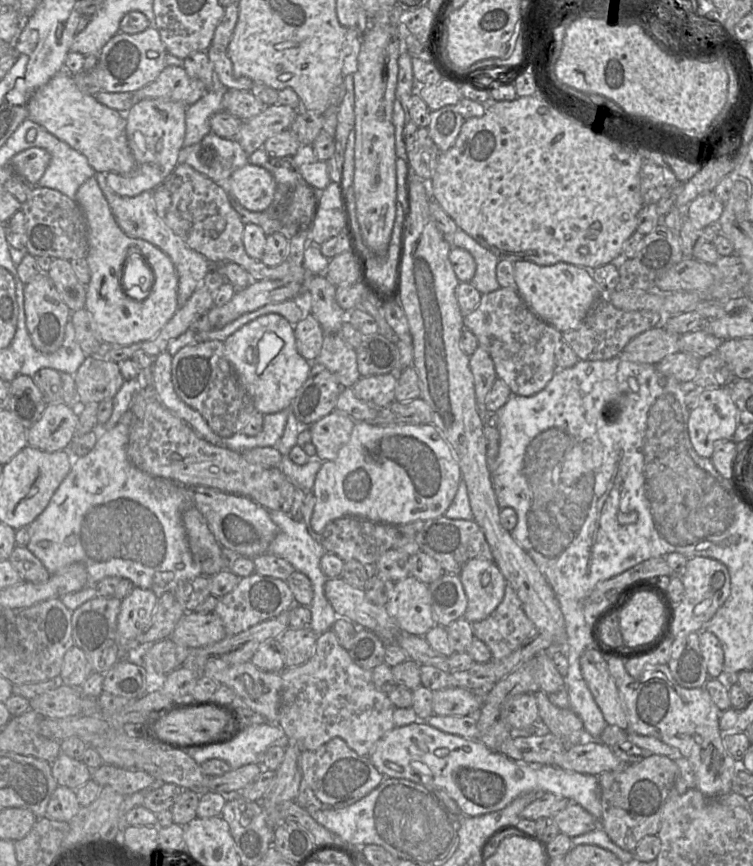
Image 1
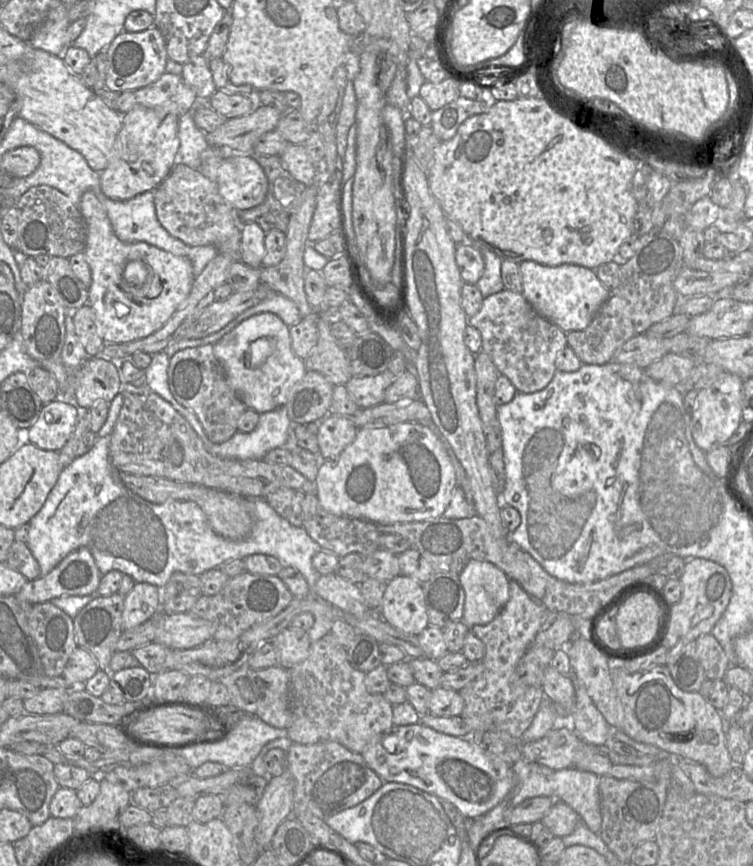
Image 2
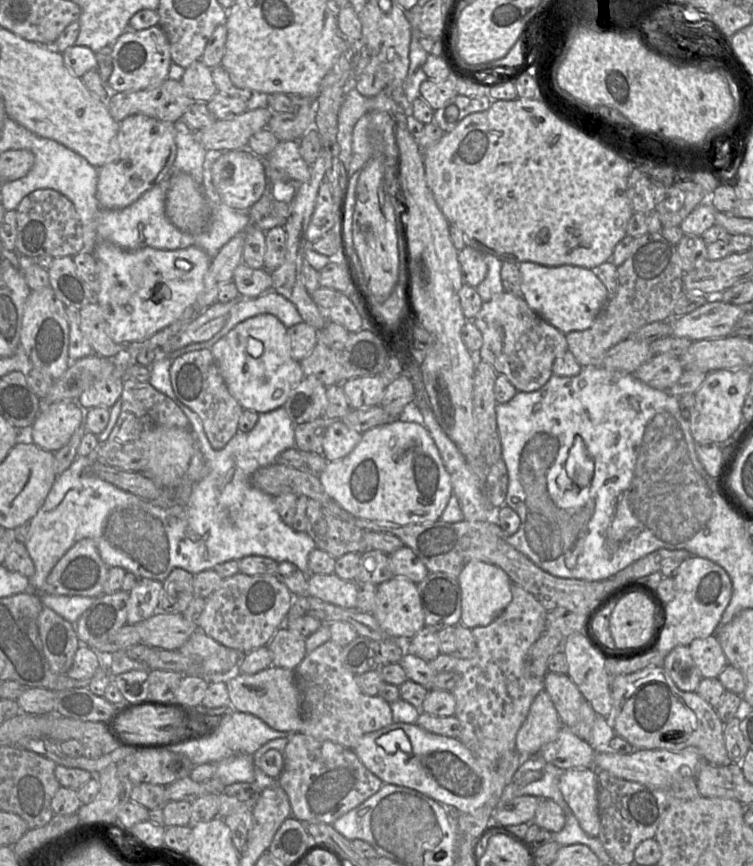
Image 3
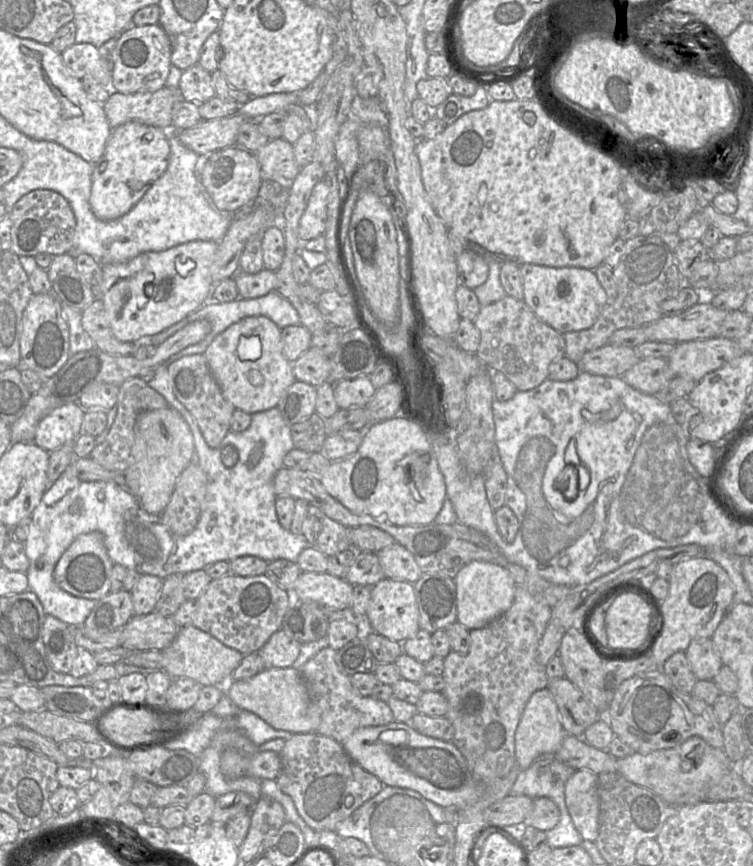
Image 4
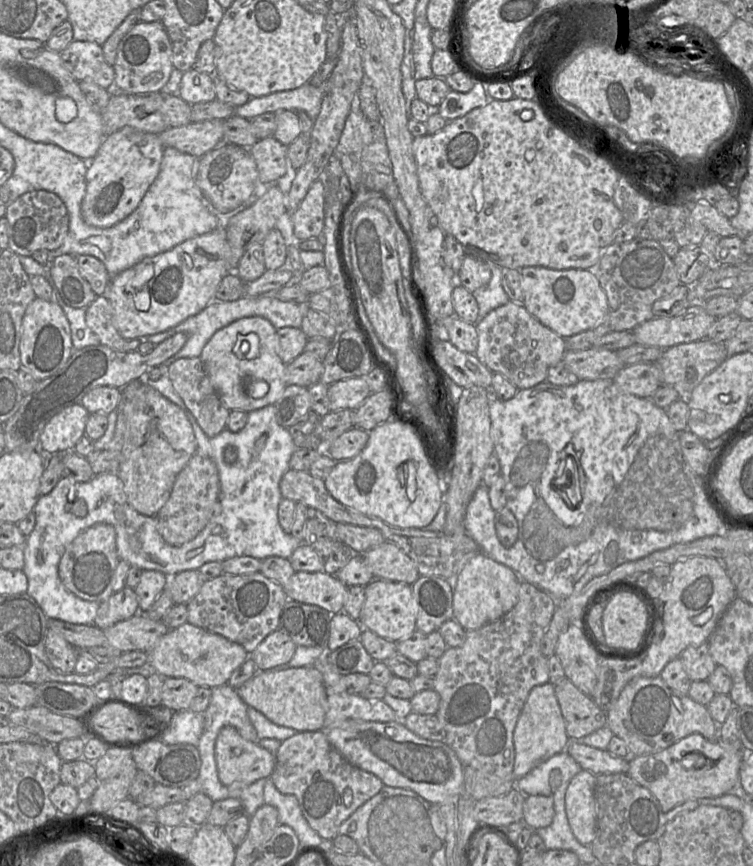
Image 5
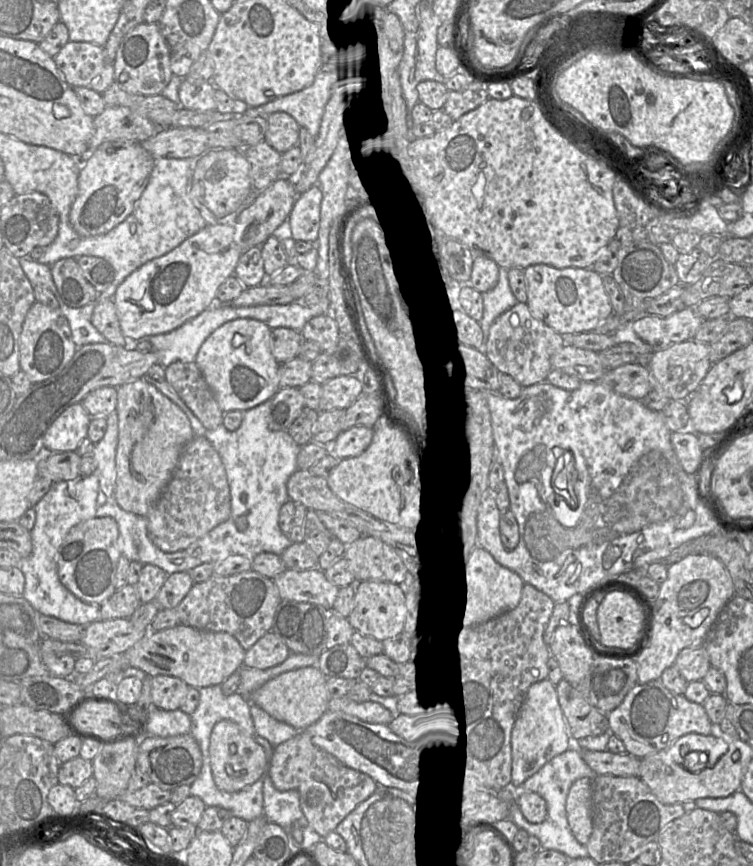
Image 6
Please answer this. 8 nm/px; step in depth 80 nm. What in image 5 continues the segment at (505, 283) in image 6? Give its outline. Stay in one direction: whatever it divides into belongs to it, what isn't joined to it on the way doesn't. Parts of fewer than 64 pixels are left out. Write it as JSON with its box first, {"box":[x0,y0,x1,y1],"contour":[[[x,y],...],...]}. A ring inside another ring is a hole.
{"box":[472,256,510,321],"contour":[[[484,256],[482,261],[486,262],[490,267],[491,279],[485,287],[481,287],[472,292],[479,307],[478,321],[481,321],[490,311],[510,301],[502,287],[502,267],[489,260],[486,256]]]}

